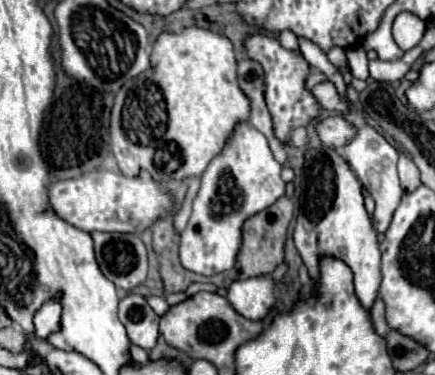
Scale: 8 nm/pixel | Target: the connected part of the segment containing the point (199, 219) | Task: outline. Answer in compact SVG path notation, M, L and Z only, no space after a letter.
M248 122L238 124L222 154L202 174L188 226L180 234L180 264L202 276L214 276L234 268L242 246L242 224L284 196L286 182L280 178L280 170L282 166L274 160L266 136Z

